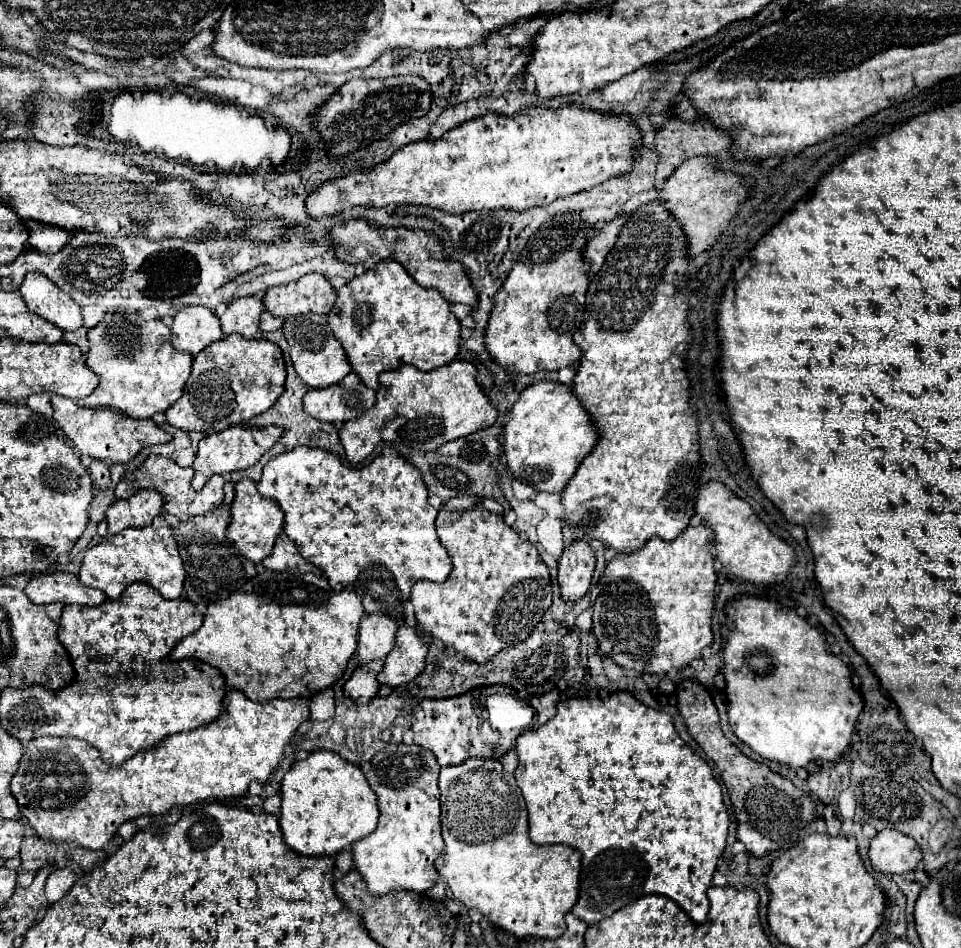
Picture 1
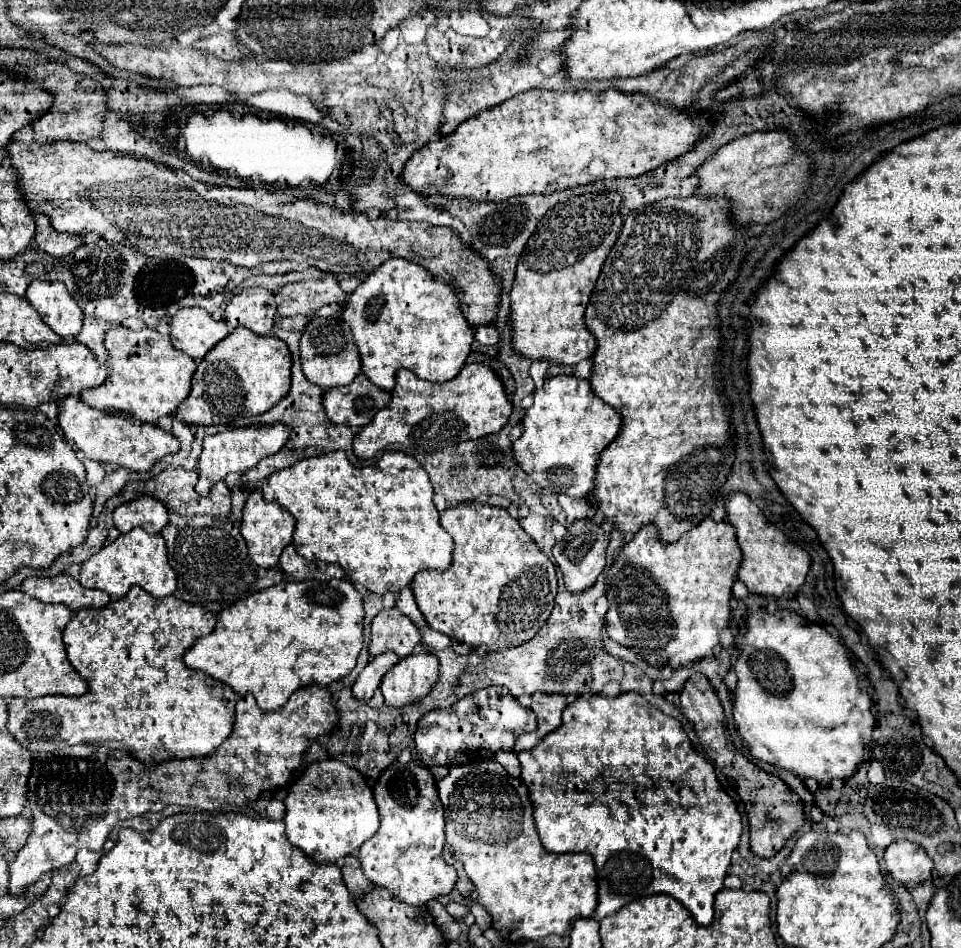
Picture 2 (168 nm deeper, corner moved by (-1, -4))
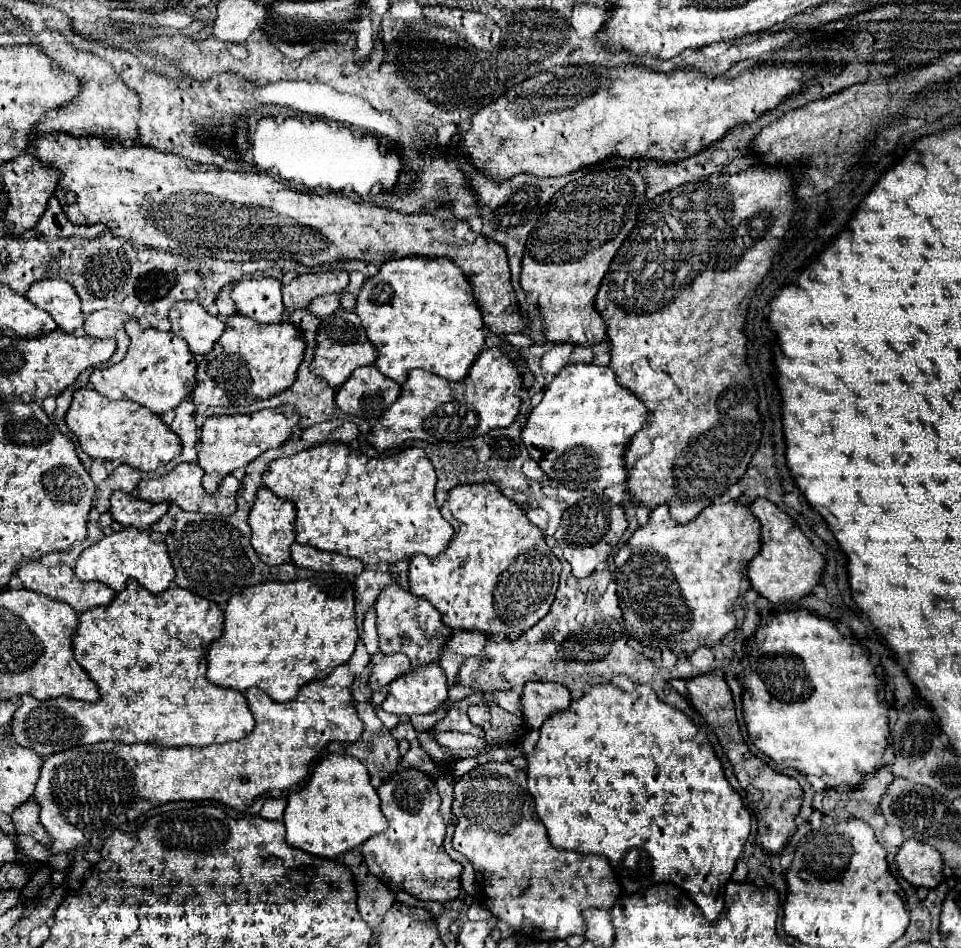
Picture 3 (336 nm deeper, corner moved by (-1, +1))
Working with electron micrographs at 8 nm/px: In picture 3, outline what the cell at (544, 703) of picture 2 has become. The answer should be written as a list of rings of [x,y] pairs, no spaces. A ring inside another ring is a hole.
[[[527,682],[521,696],[523,720],[529,730],[539,730],[547,718],[557,712],[565,712],[569,702],[571,694],[565,686],[557,686],[553,682]]]

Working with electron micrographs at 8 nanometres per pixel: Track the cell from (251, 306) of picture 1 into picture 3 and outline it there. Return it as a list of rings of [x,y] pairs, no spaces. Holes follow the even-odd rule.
[[[275,278],[245,280],[233,286],[231,300],[239,314],[259,324],[275,324],[285,312],[281,302],[281,282]]]

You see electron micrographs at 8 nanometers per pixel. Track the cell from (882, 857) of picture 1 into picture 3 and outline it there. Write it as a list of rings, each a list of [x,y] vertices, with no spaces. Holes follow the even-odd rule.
[[[907,840],[895,856],[899,874],[913,886],[933,888],[943,882],[943,860],[939,852],[923,842]]]

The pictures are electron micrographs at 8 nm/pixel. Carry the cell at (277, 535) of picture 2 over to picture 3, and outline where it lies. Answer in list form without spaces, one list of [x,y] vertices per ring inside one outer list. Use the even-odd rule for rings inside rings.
[[[259,488],[255,496],[255,504],[249,512],[249,526],[251,526],[251,546],[255,548],[257,556],[265,564],[277,566],[291,560],[289,546],[295,542],[295,506],[293,504],[277,498],[267,488]]]

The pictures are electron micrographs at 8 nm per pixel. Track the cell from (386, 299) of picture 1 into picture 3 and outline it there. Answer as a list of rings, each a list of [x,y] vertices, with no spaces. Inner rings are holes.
[[[405,256],[385,262],[379,274],[367,278],[367,282],[363,284],[357,296],[355,314],[361,318],[363,330],[377,350],[375,366],[383,376],[395,380],[397,384],[403,384],[409,370],[413,368],[433,372],[449,382],[461,382],[485,342],[481,312],[477,310],[469,280],[461,270],[457,270],[453,262],[445,258]]]

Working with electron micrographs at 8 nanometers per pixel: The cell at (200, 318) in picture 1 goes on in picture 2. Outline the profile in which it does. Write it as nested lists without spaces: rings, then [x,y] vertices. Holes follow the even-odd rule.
[[[189,307],[171,319],[171,343],[175,349],[201,361],[219,341],[229,335],[225,321],[215,321],[205,309]]]

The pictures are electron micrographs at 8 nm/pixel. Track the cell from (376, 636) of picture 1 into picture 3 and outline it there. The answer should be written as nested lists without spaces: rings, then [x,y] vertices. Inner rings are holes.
[[[393,582],[379,594],[375,602],[375,614],[379,650],[383,654],[403,652],[411,660],[411,666],[425,666],[429,662],[439,660],[439,652],[443,648],[445,638],[451,634],[451,628],[441,622],[441,614],[427,600],[413,596],[411,592],[403,590],[397,582]]]

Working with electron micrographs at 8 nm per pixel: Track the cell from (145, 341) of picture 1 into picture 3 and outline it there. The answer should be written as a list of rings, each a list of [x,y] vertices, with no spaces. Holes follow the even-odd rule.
[[[125,326],[125,332],[131,340],[125,358],[111,368],[97,368],[89,376],[91,386],[111,400],[133,400],[155,414],[177,408],[195,388],[197,362],[195,356],[189,354],[185,340],[177,338],[173,332],[161,332],[157,328]]]

